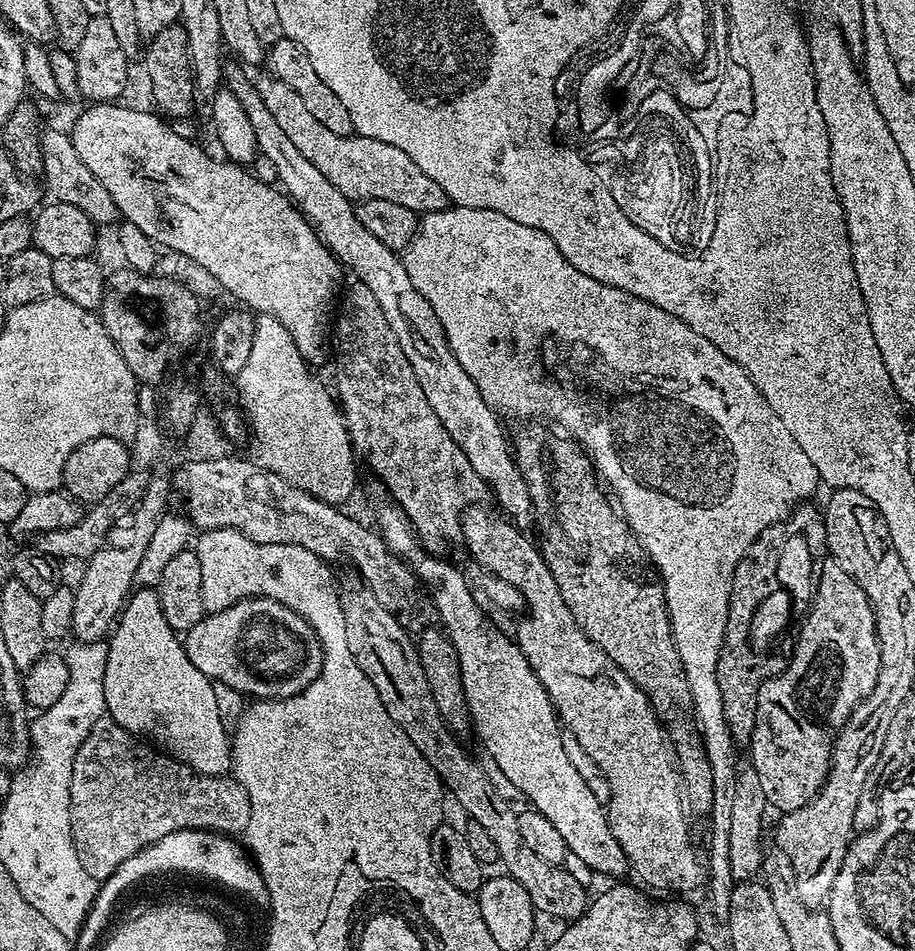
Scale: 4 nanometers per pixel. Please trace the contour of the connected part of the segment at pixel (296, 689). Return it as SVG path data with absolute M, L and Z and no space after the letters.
M251 596L231 604L221 612L205 614L198 626L183 633L182 639L186 658L190 658L190 662L194 662L194 666L198 666L198 670L202 670L202 674L206 674L209 680L226 683L245 698L256 700L285 700L297 696L317 678L324 657L312 623L290 610L290 606L265 596Z

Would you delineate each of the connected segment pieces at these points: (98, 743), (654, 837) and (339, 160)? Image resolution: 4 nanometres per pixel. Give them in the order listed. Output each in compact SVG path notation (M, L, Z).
M105 718L94 722L94 730L86 734L86 742L78 746L70 782L70 830L86 874L103 882L138 850L174 834L178 830L219 832L233 838L239 837L250 822L250 798L239 780L231 775L199 776L190 766L172 759L139 736L133 736L118 722Z
M484 506L464 509L460 517L460 536L468 547L469 554L484 567L481 569L487 575L502 578L502 582L520 591L520 599L526 612L528 608L528 617L514 631L516 645L522 650L526 662L530 662L532 673L540 679L548 692L563 727L572 732L574 738L578 738L578 746L582 746L582 750L586 750L586 754L590 754L594 762L598 762L598 770L606 774L606 782L610 782L612 795L606 805L608 825L610 830L614 830L614 838L618 838L618 844L628 858L631 871L636 871L641 885L649 884L644 886L649 889L657 888L652 890L660 894L694 891L699 884L701 887L705 883L706 864L702 856L700 860L695 846L692 845L692 832L688 829L689 813L686 811L686 797L682 791L678 761L675 755L668 753L667 756L664 753L670 748L665 725L648 701L648 695L580 629L578 622L574 622L574 614L570 614L558 590L558 582L554 582L554 574L550 574L543 551L537 545L535 548L520 533L523 531L515 523L493 512L487 512Z
M275 78L269 81L262 88L266 110L274 114L286 138L290 138L290 142L294 142L294 146L302 150L302 154L310 158L310 162L314 162L314 166L318 166L318 170L322 170L322 174L326 174L326 178L334 182L334 186L338 186L338 190L342 190L349 200L359 202L370 198L386 198L386 202L398 202L417 214L434 214L449 207L446 190L442 190L442 186L438 186L430 174L423 172L412 161L410 154L398 150L398 146L390 146L374 138L359 134L339 136L326 130L326 126L322 126L322 122L318 122L318 118L306 110L302 98L298 98L298 94L294 94L286 82Z

